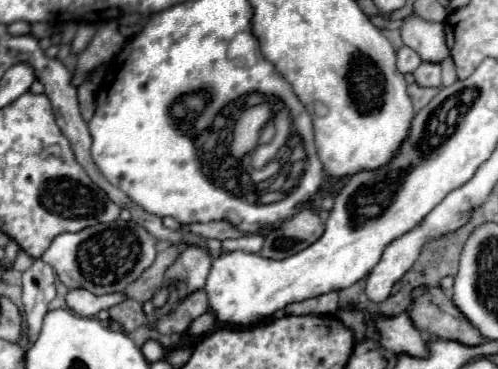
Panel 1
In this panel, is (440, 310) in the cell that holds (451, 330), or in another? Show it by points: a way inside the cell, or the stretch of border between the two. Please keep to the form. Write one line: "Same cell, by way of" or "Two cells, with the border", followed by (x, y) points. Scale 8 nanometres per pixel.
Same cell, by way of (446, 321)

